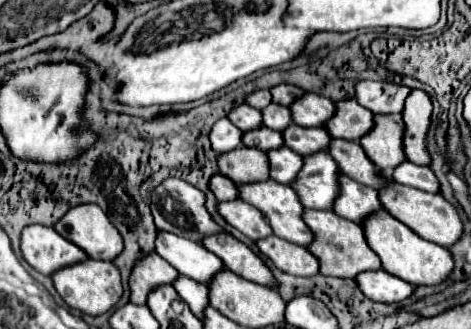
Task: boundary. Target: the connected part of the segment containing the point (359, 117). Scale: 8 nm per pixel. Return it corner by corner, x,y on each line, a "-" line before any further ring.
355,99
337,101
335,103
335,117
323,125
331,137
359,141
365,133
373,129
373,113
369,109
363,109

